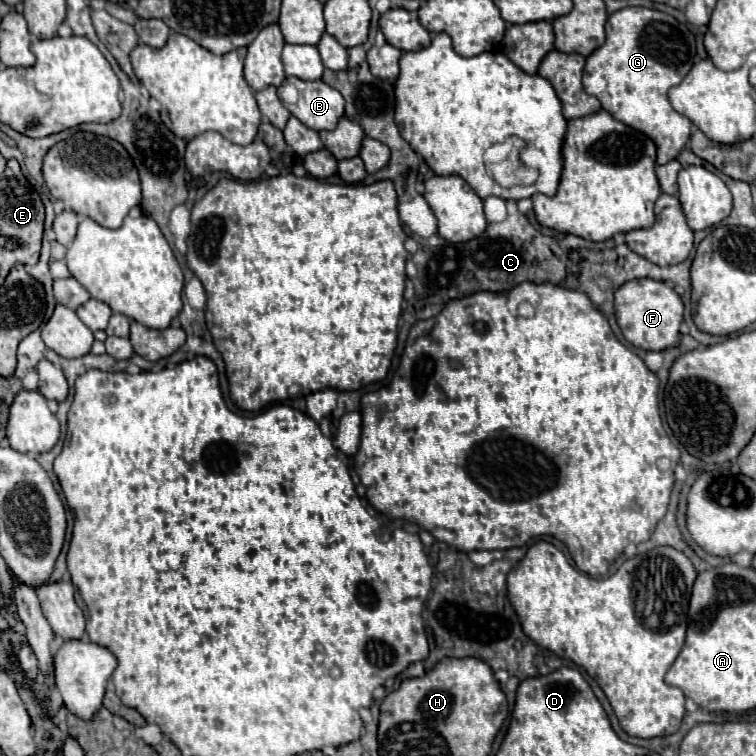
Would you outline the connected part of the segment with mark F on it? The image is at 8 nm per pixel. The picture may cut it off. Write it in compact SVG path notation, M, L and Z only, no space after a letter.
M632 279L616 291L616 319L628 343L644 351L664 351L680 345L680 323L684 315L684 303L680 295L662 281Z

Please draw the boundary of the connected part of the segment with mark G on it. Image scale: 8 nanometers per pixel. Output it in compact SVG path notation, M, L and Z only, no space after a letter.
M624 7L616 13L610 15L606 23L606 43L604 47L596 49L588 59L584 67L584 89L598 97L602 103L602 109L606 109L614 119L620 119L628 127L648 135L658 149L658 165L666 165L668 161L676 159L678 153L684 149L684 145L690 139L690 129L692 121L674 111L670 101L668 101L668 89L678 85L692 65L698 61L696 55L696 43L694 35L688 31L684 23L678 19L660 13L656 9L646 9L646 7Z

